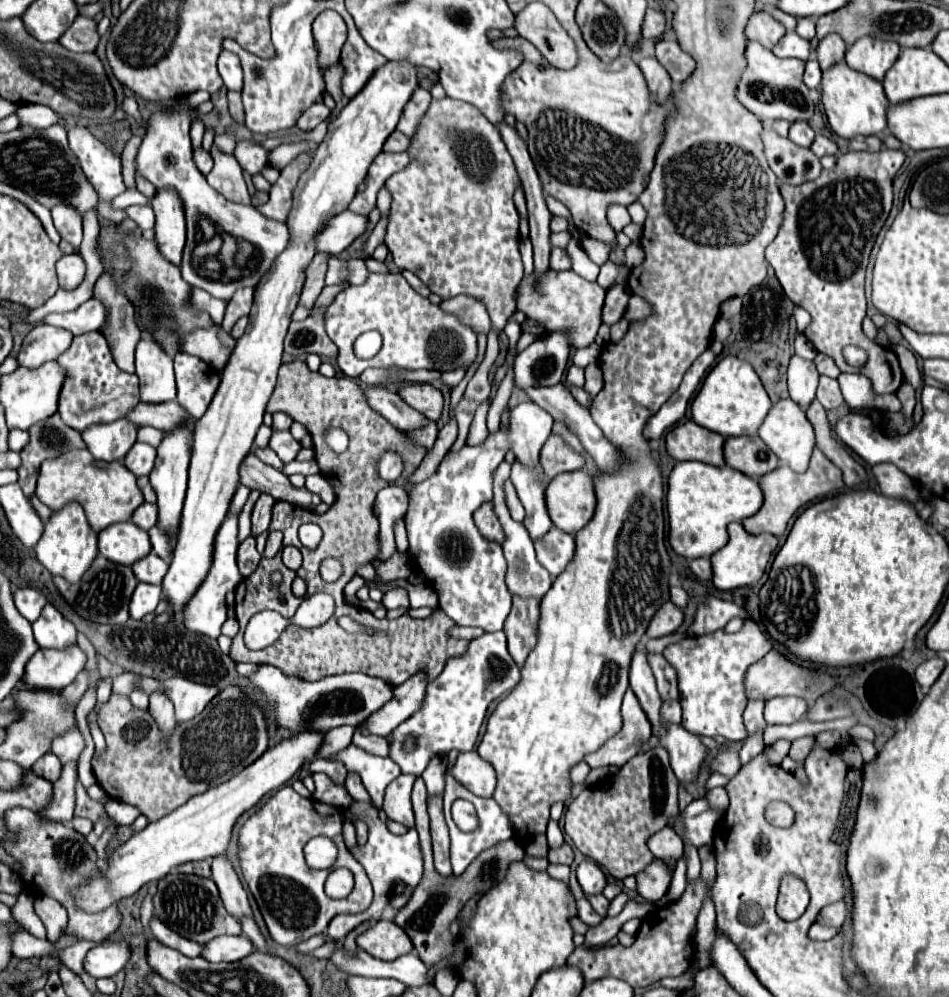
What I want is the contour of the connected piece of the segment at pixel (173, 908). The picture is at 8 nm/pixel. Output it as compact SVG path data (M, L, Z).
M166 874L158 882L158 890L154 894L154 912L156 916L174 932L180 936L194 940L198 944L204 944L216 936L222 934L240 934L240 922L224 910L224 904L220 902L218 888L214 880L200 878L196 874Z

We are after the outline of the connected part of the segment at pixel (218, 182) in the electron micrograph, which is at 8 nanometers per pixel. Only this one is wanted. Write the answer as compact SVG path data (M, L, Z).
M214 144L210 148L210 156L214 160L212 172L206 176L208 184L218 190L224 198L240 204L250 204L250 194L246 190L246 182L242 176L242 168L238 166L232 154L220 152Z

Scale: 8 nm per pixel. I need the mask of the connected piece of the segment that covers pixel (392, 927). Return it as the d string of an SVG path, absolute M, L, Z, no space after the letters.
M388 920L376 922L372 928L356 938L356 944L380 960L396 960L398 956L412 950L408 934L400 926L396 926L396 922Z

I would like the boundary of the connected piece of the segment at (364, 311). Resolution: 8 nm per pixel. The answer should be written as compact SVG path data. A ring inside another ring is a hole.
M370 274L366 284L344 288L328 306L324 326L330 340L338 346L338 368L350 378L358 378L366 368L398 366L414 370L414 358L418 358L418 368L440 372L448 372L462 364L470 366L476 358L476 334L452 314L442 312L440 306L422 298L402 274ZM368 330L378 330L384 344L372 360L358 360L352 346L354 340Z

